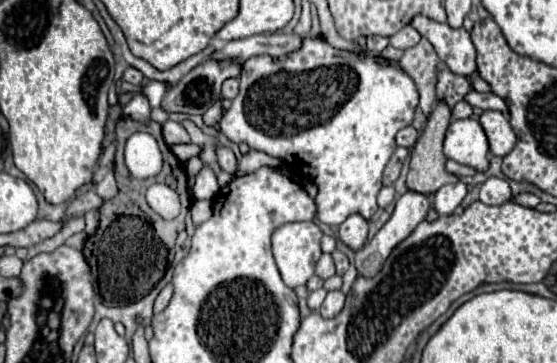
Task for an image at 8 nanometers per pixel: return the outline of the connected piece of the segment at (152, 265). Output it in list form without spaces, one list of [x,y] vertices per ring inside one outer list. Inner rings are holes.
[[[120,118],[116,126],[116,138],[118,138],[118,148],[116,148],[116,180],[118,180],[118,196],[104,202],[104,210],[108,212],[108,222],[102,220],[100,230],[86,240],[84,244],[84,256],[92,268],[92,278],[96,282],[98,294],[102,298],[102,304],[106,306],[126,306],[132,302],[138,302],[144,298],[164,276],[172,256],[174,256],[174,242],[176,242],[176,224],[168,222],[156,214],[152,214],[152,208],[146,202],[146,188],[150,184],[162,182],[168,184],[178,192],[182,198],[184,206],[188,206],[188,186],[186,186],[186,174],[180,164],[180,160],[168,150],[168,146],[162,140],[162,126],[158,122],[150,122],[148,126],[142,122],[136,122],[132,118]],[[134,132],[148,132],[158,140],[158,146],[164,148],[164,168],[158,176],[148,178],[148,180],[138,180],[130,176],[130,170],[124,166],[124,142],[130,138]]]

